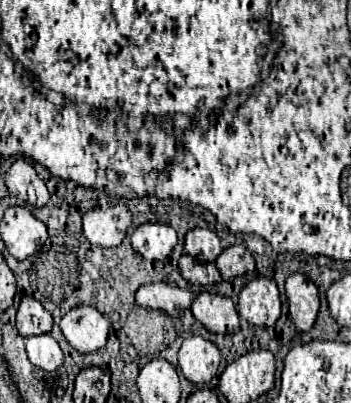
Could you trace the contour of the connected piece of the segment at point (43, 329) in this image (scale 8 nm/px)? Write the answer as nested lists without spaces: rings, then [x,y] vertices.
[[[24,296],[16,312],[16,328],[24,338],[46,334],[52,330],[52,316],[44,310],[44,306],[38,300]]]

